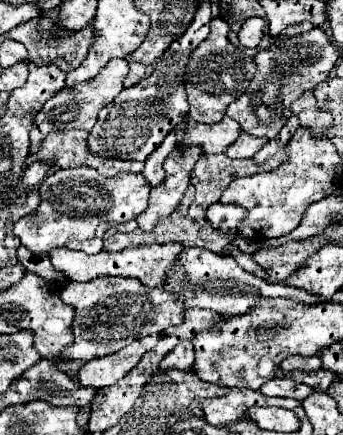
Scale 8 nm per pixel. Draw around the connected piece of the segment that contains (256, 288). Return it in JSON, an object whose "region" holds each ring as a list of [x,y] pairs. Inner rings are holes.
{"region":[[[185,248],[185,252],[181,252],[181,268],[177,268],[177,272],[173,272],[173,276],[169,276],[169,280],[165,282],[165,288],[169,288],[169,292],[177,292],[179,296],[185,296],[185,306],[187,308],[207,308],[213,310],[221,316],[243,316],[247,314],[247,310],[251,310],[251,306],[255,306],[261,298],[289,298],[289,300],[297,300],[301,304],[313,306],[313,304],[323,304],[323,300],[315,294],[309,294],[301,288],[293,288],[287,284],[269,284],[249,272],[245,272],[231,256],[221,256],[203,248]]]}

